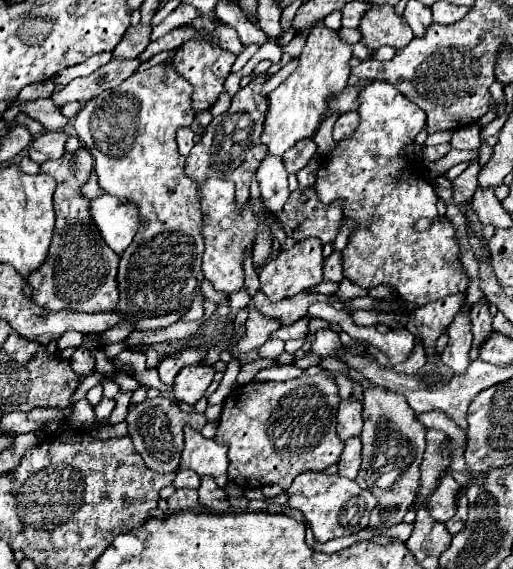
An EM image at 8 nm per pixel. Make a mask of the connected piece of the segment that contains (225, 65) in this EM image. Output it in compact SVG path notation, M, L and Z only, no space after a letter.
M208 35L208 37L196 37L196 39L184 43L178 49L178 53L170 57L170 61L174 63L176 71L180 71L180 75L184 75L184 79L194 87L192 89L192 107L194 107L196 113L200 113L200 111L210 109L218 101L220 93L224 91L224 81L230 75L232 65L236 61L236 55L230 53L230 51L220 49L212 41L212 37Z

